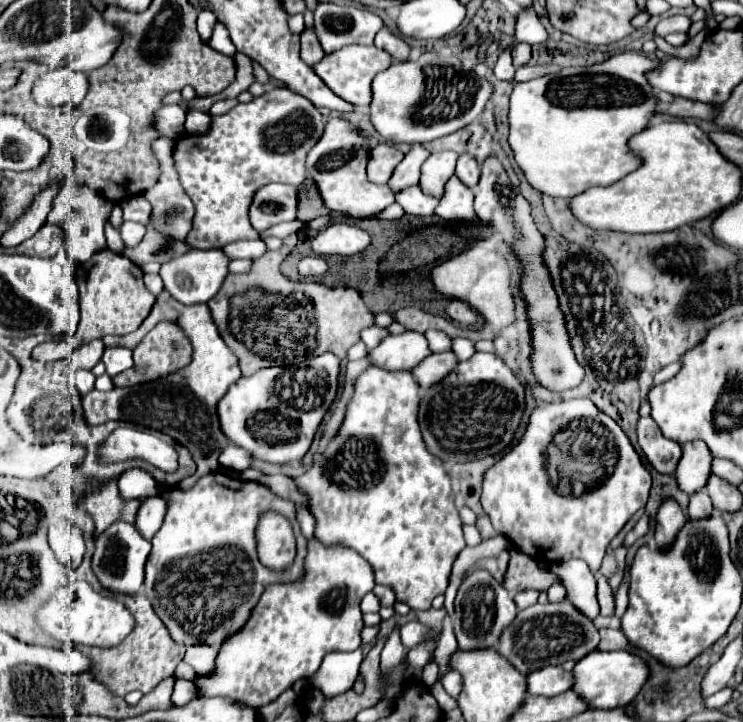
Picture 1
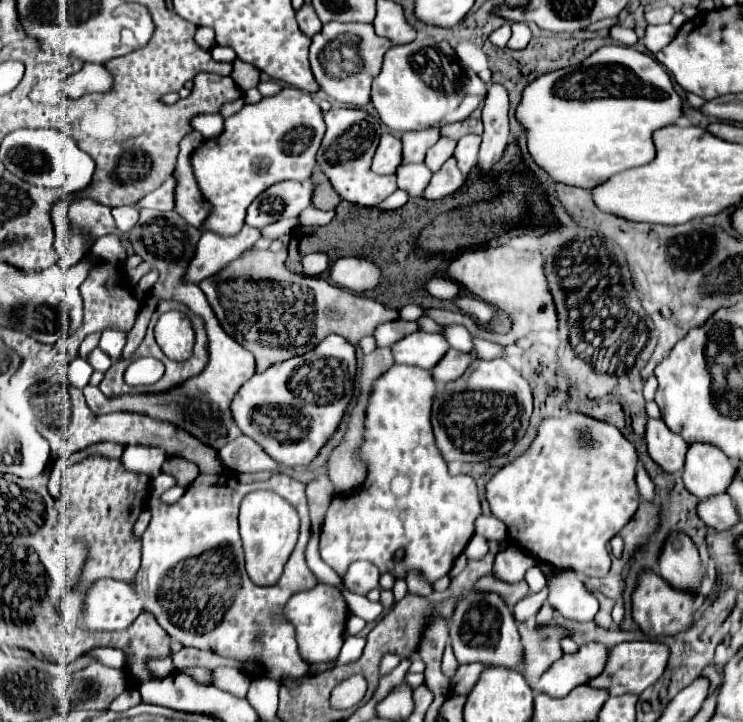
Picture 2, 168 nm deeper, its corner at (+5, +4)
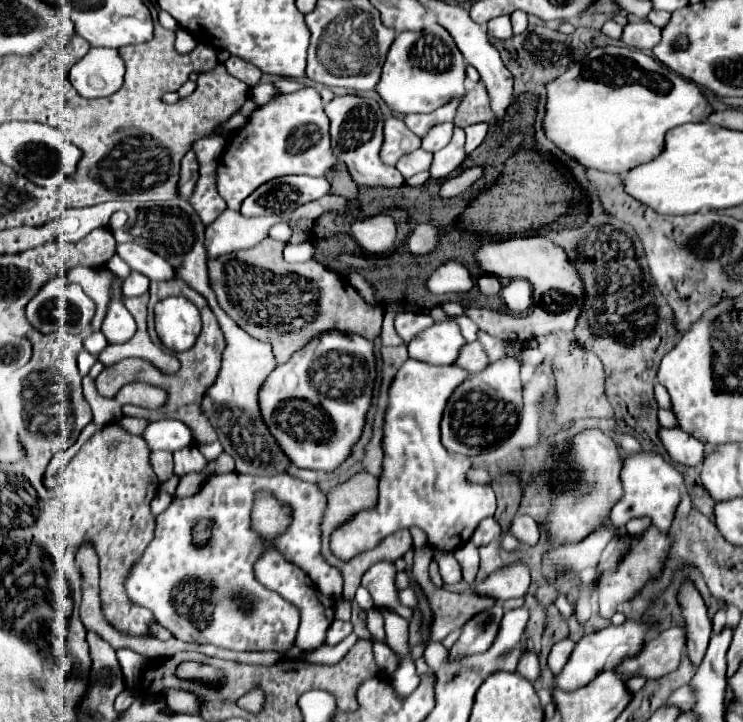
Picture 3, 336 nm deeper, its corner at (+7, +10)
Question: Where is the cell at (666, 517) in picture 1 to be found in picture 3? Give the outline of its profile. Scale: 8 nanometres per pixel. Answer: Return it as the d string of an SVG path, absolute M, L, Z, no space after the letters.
M685 580L679 588L677 602L681 606L685 618L685 632L687 632L687 654L691 662L699 666L703 658L709 638L711 638L711 620L707 616L707 606L691 580Z

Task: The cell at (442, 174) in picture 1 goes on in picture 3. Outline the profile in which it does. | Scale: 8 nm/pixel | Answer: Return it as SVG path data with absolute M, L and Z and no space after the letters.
M453 122L439 124L439 126L431 128L431 132L427 132L427 136L423 138L421 148L433 154L433 152L441 150L443 146L447 146L447 144L449 144L449 140L451 140L451 136L453 136Z

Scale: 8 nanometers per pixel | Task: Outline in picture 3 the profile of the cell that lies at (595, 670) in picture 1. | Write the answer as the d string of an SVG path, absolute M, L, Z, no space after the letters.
M669 628L653 640L645 640L643 648L635 656L625 658L619 666L615 666L615 672L621 680L629 680L631 676L645 676L651 680L661 678L679 666L683 648L683 628Z

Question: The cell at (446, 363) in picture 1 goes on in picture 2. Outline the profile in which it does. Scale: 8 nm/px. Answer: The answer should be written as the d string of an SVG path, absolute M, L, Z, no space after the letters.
M449 350L445 354L445 358L431 370L433 372L433 378L439 382L439 384L447 384L447 382L453 382L453 378L459 378L467 368L469 368L469 362L473 362L473 356L467 354L467 352L459 352L459 350Z

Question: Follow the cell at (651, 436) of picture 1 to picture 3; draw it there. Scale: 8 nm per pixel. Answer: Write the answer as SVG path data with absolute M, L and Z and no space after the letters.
M659 428L659 440L673 462L685 466L701 464L705 444L695 440L691 434L683 432L681 428Z

